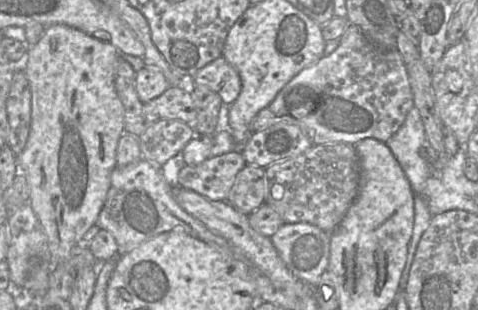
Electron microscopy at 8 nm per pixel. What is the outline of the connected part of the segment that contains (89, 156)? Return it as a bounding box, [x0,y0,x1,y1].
[17,24,125,265]

